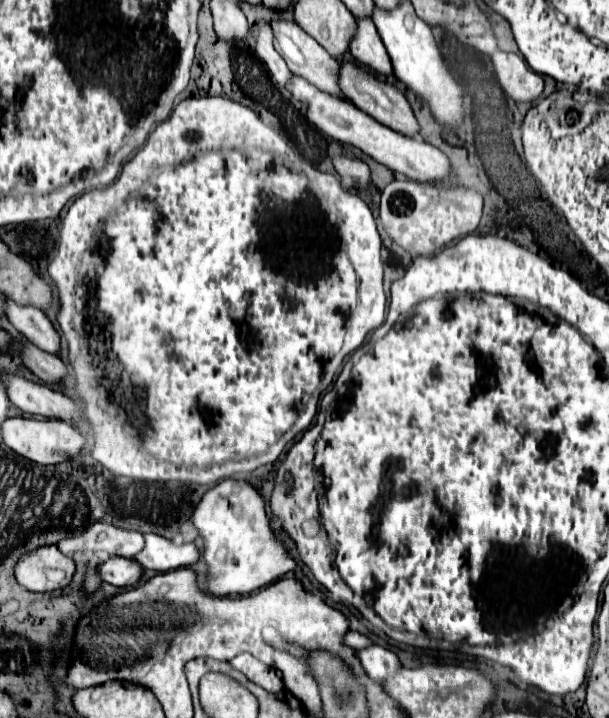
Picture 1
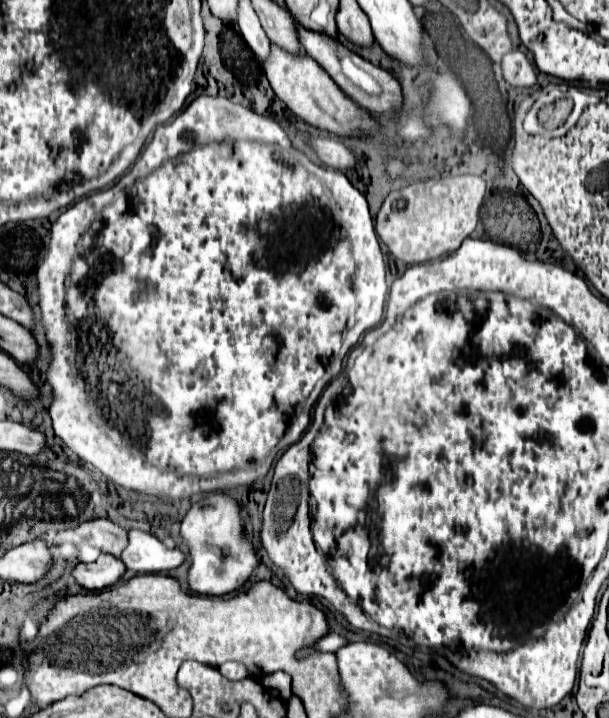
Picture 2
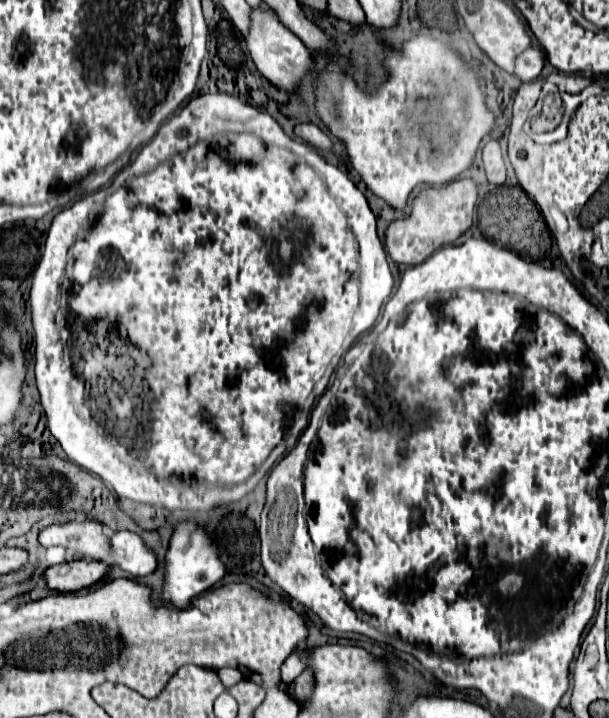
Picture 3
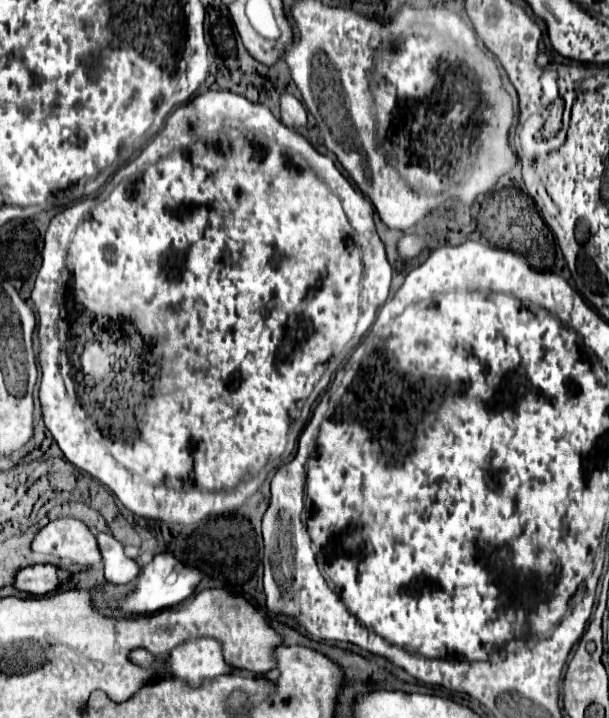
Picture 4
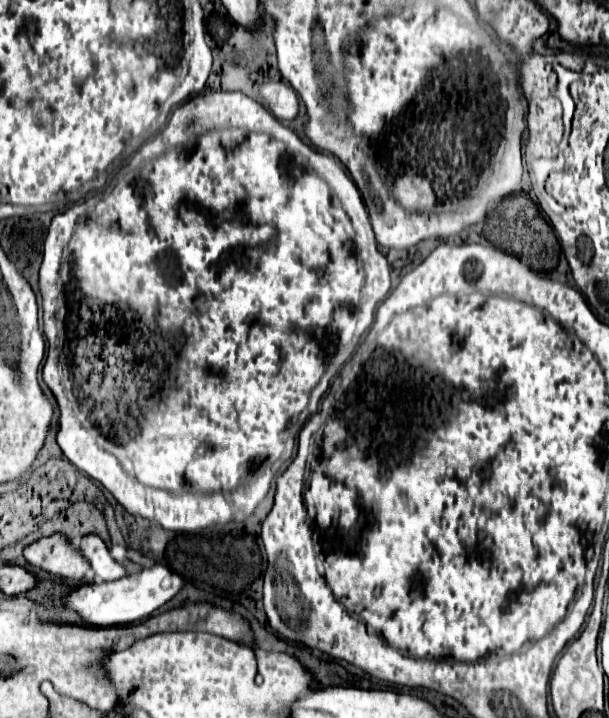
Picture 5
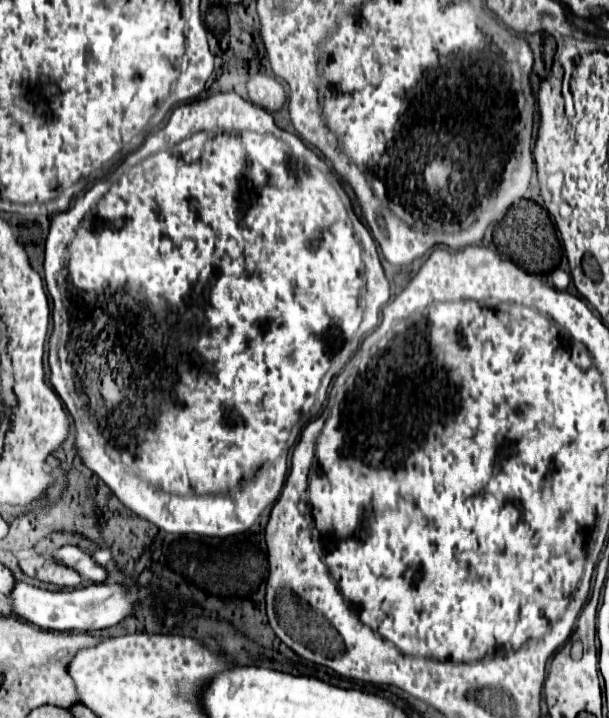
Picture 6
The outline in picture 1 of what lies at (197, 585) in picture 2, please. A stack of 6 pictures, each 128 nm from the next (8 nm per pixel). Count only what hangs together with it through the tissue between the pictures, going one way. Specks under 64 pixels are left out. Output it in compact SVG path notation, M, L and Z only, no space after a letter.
M222 480L204 494L192 520L206 542L204 558L208 562L208 592L216 596L250 594L296 568L294 556L274 534L270 518L260 490L244 480Z

